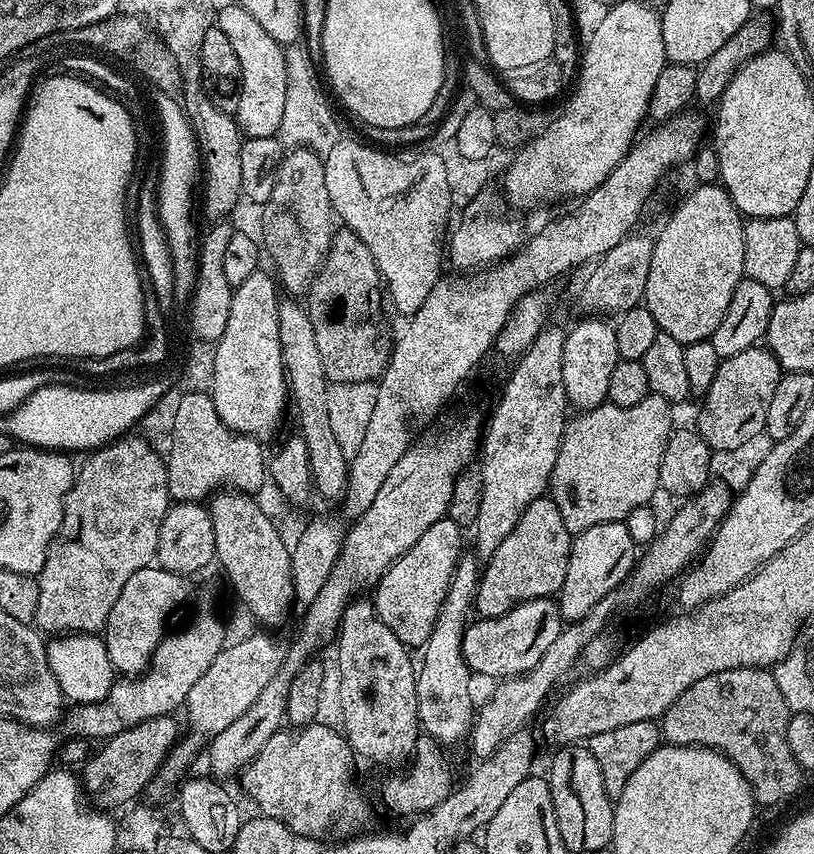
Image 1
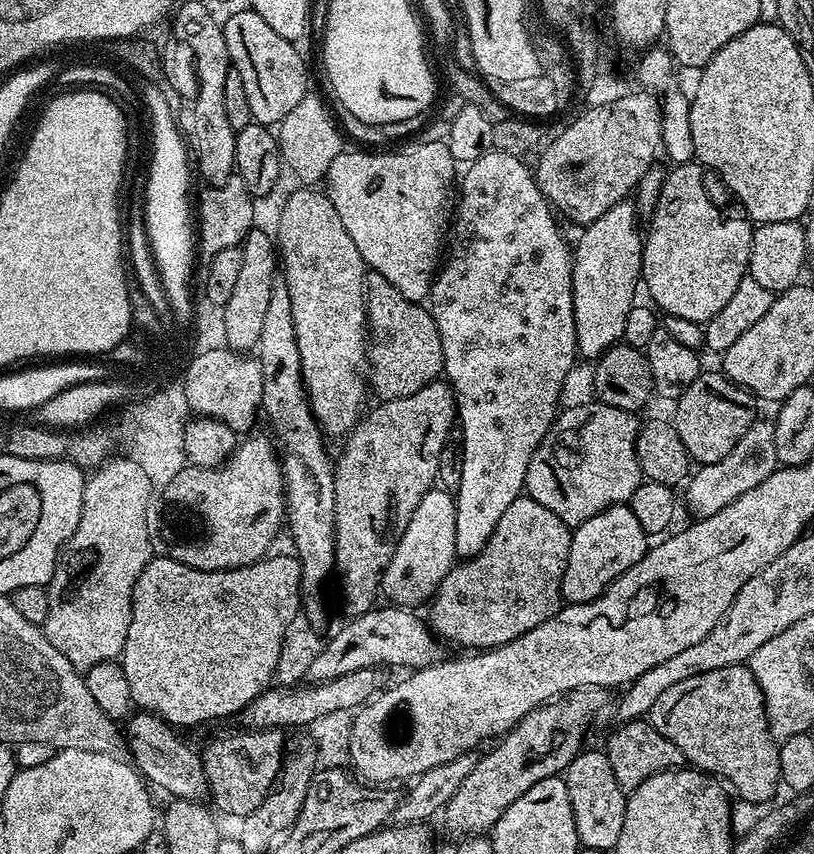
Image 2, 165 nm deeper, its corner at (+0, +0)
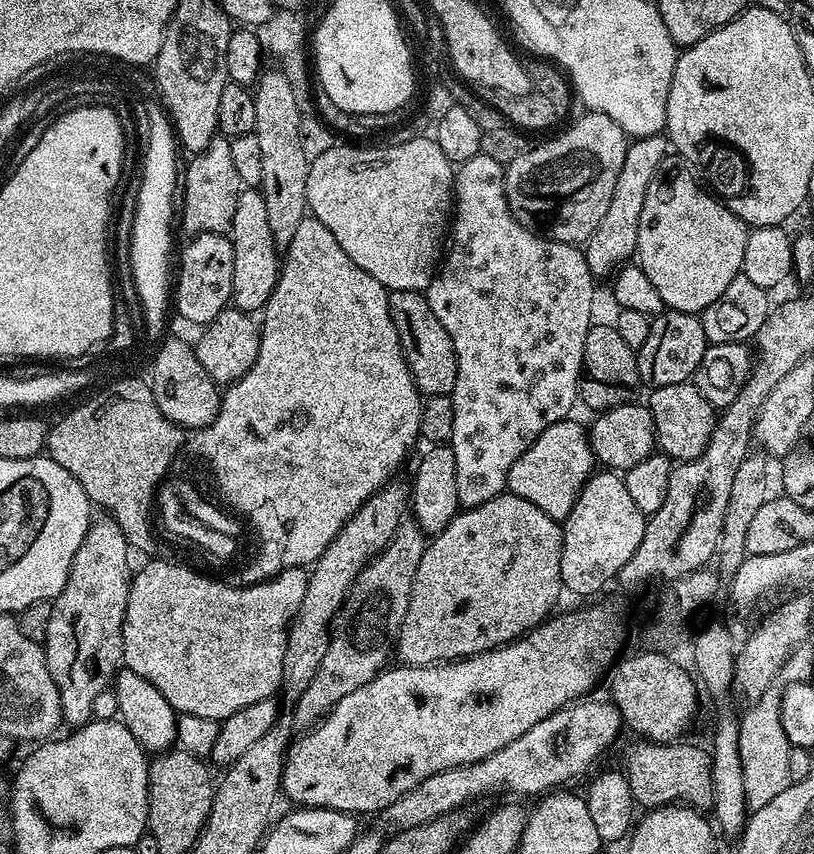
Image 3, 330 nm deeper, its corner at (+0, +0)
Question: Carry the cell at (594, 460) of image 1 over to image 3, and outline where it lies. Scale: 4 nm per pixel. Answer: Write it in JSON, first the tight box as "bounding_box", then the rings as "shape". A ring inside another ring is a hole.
{"bounding_box":[507,418,594,521],"shape":[[[565,418],[554,422],[554,426],[546,426],[542,434],[531,444],[510,466],[507,491],[518,498],[526,498],[526,502],[534,502],[542,514],[550,514],[555,520],[563,521],[570,514],[578,494],[584,489],[588,477],[593,475],[594,457],[592,444],[588,440],[588,432],[573,418]]]}

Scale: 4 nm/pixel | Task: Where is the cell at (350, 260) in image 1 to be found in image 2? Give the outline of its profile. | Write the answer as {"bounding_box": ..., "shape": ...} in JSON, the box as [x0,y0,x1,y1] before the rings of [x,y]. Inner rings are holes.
{"bounding_box":[366,271,444,401],"shape":[[[369,271],[366,276],[366,303],[368,305],[368,335],[370,343],[368,346],[367,363],[370,367],[366,372],[366,380],[374,391],[380,395],[381,401],[397,400],[398,398],[410,398],[410,394],[418,394],[418,390],[422,390],[427,384],[435,384],[441,379],[444,370],[444,355],[442,354],[442,338],[438,334],[438,326],[434,326],[434,318],[431,311],[423,303],[415,300],[404,300],[402,294],[398,294],[398,290],[394,290],[394,286],[390,286],[390,282],[386,282],[386,278],[382,278],[382,274]]]}

